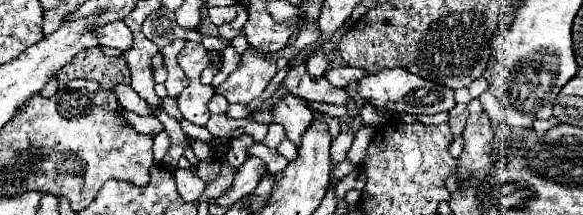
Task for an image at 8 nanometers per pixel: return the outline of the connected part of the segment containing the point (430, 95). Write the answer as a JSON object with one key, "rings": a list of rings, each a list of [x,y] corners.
{"rings":[[[382,68],[376,74],[362,76],[356,82],[356,90],[372,106],[386,108],[386,110],[400,112],[400,114],[406,112],[406,114],[428,114],[430,116],[430,114],[438,114],[438,112],[448,112],[456,106],[454,104],[454,90],[440,86],[440,84],[434,84],[430,80],[418,78],[404,68]]]}

